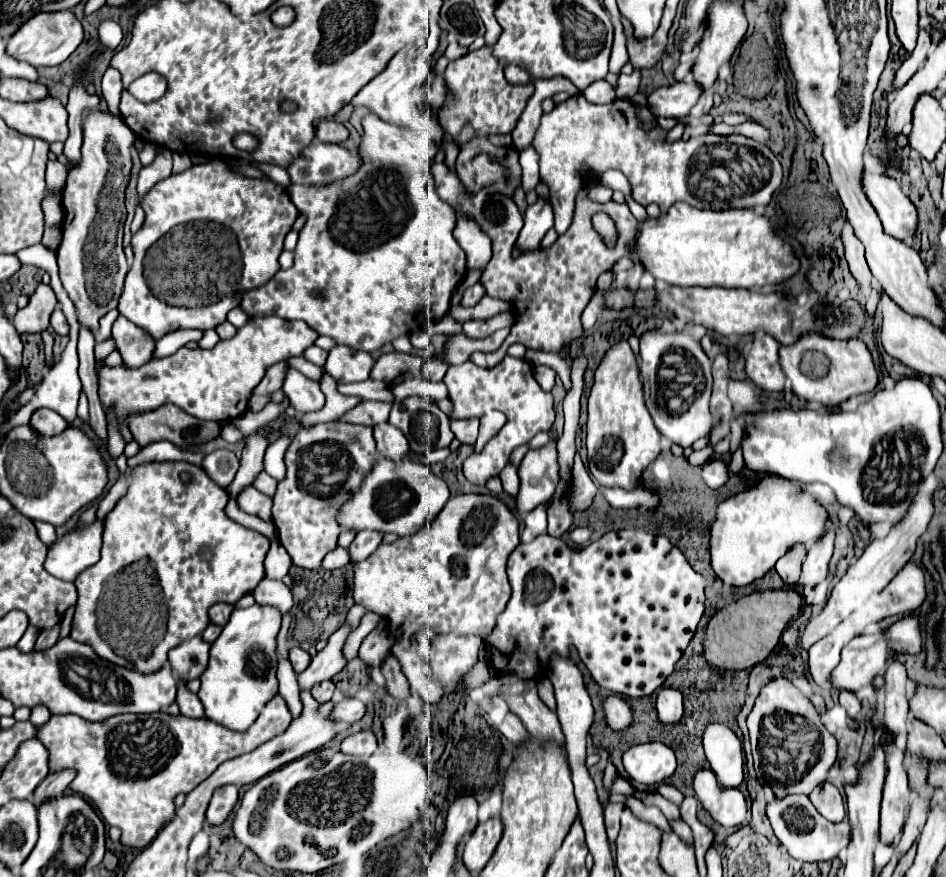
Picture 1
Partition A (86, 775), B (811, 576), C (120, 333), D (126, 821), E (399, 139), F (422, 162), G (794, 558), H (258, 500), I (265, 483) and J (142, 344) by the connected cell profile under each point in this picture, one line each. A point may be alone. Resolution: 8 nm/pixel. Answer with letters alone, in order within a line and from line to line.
A D
B
C J
E F
G
H
I

